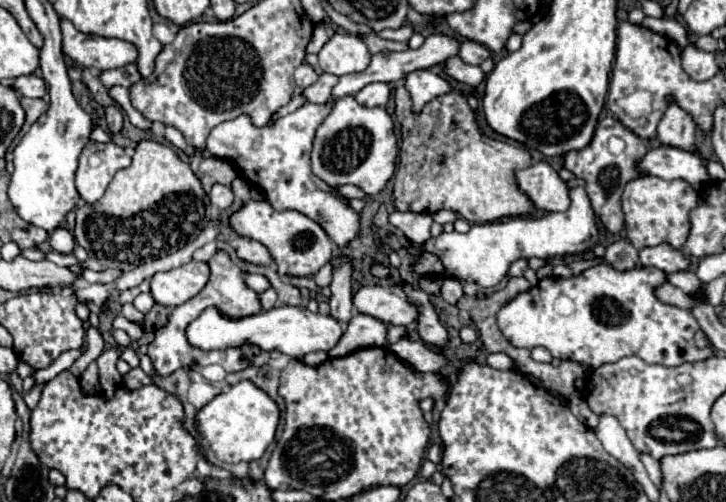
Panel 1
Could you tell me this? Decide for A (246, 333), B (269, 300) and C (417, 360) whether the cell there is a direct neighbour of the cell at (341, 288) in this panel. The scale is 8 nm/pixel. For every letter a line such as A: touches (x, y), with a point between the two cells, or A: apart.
A: touches (336, 318)
B: apart
C: apart

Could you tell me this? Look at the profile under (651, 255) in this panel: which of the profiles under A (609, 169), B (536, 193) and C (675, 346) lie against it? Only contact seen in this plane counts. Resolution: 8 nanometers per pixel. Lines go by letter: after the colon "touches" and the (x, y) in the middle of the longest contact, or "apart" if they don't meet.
A: apart
B: apart
C: touches (654, 267)

